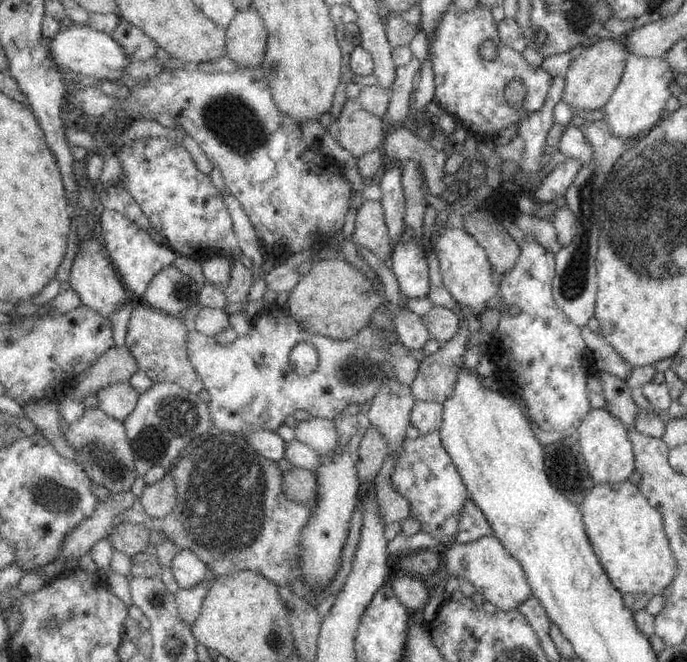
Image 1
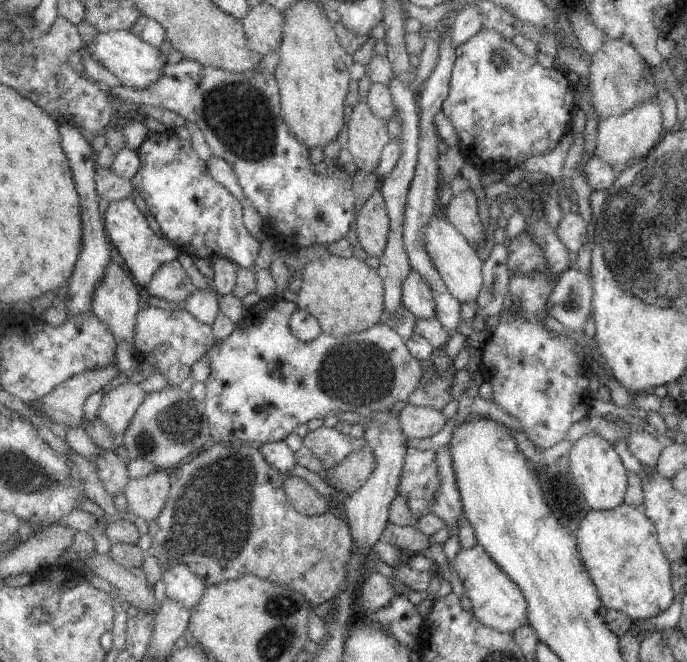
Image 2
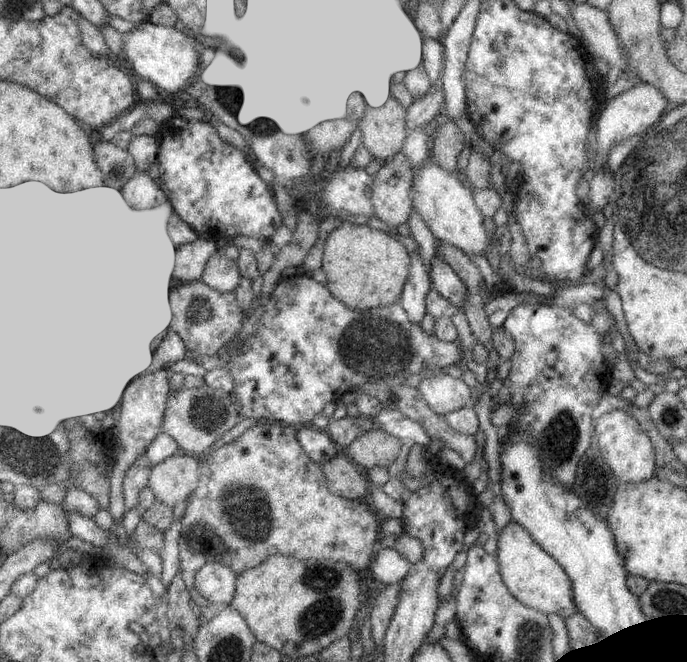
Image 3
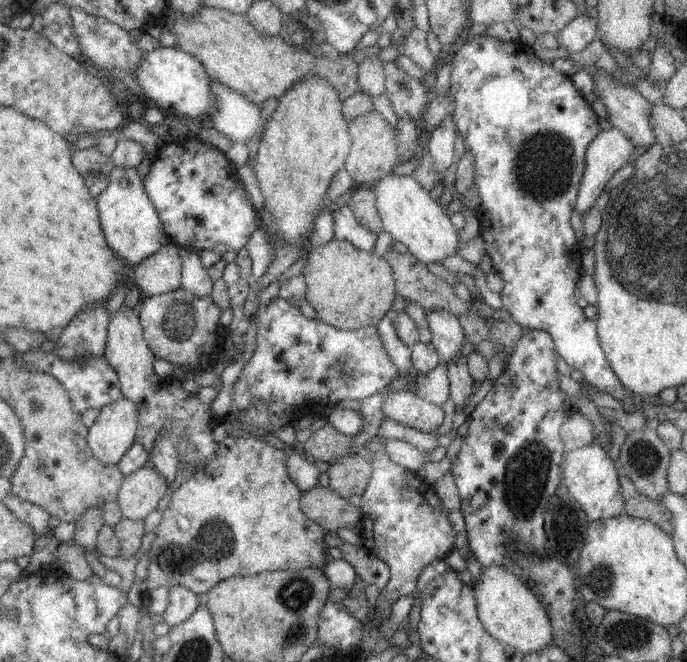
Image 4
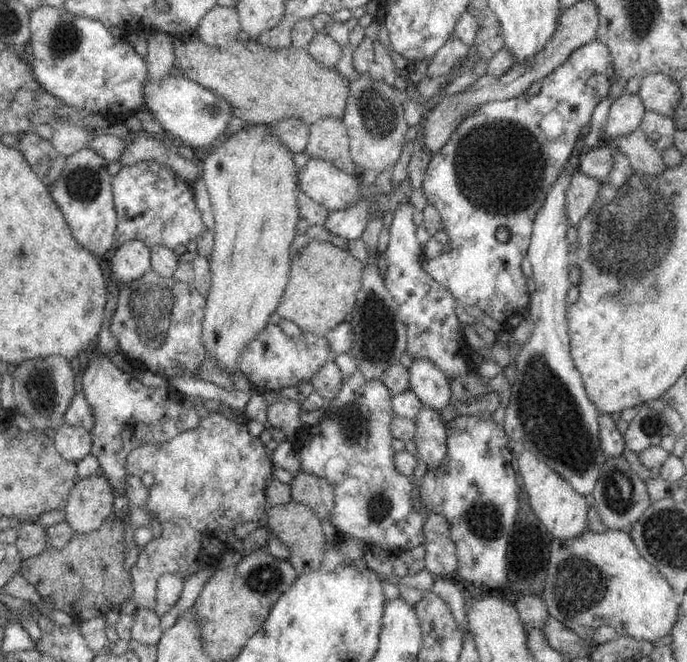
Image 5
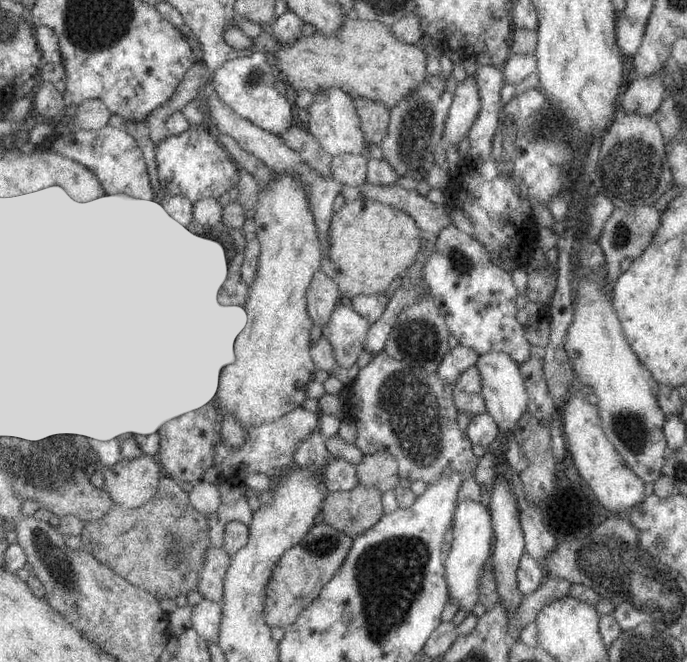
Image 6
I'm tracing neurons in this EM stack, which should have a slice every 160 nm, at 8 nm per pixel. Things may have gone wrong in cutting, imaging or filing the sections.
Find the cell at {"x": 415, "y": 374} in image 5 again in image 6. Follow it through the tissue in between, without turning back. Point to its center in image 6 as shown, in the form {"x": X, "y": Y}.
{"x": 503, "y": 393}

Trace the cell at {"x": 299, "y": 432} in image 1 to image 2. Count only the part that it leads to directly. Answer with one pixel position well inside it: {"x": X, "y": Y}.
{"x": 330, "y": 447}

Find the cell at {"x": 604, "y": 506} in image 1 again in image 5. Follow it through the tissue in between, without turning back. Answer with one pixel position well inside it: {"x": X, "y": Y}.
{"x": 597, "y": 585}

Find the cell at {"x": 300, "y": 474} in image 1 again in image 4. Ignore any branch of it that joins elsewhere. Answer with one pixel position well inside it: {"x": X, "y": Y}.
{"x": 331, "y": 513}

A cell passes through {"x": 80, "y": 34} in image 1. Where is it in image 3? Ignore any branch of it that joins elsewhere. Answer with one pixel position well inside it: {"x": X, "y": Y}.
{"x": 163, "y": 55}

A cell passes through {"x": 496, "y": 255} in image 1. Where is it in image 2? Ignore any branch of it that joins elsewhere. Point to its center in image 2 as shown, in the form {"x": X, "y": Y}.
{"x": 462, "y": 211}

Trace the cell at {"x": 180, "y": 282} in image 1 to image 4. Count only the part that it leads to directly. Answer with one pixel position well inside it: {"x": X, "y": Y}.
{"x": 159, "y": 274}

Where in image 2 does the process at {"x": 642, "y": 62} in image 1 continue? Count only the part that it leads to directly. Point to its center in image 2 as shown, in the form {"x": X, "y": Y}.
{"x": 622, "y": 138}

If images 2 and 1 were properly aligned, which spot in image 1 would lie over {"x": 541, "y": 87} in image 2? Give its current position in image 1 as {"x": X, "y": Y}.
{"x": 529, "y": 73}

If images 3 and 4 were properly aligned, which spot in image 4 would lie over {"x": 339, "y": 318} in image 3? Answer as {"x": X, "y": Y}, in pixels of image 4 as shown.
{"x": 316, "y": 339}

